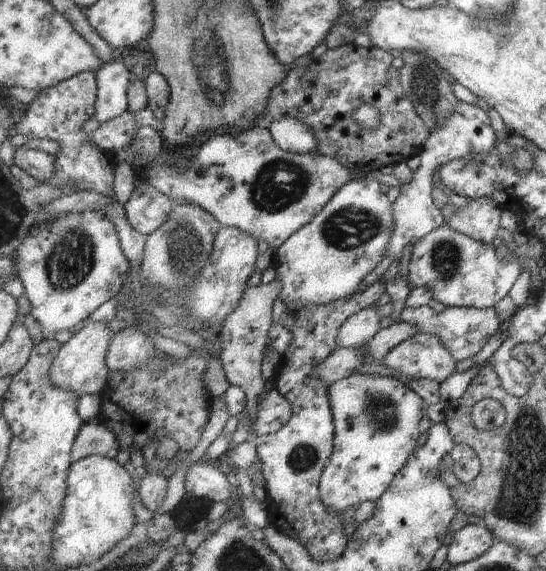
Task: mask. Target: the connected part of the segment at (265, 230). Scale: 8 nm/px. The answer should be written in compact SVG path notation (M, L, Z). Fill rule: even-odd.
M267 127L248 128L250 131L242 135L210 135L199 141L192 147L192 160L189 161L184 171L179 171L176 165L160 161L158 157L154 161L148 161L146 157L136 157L135 170L142 179L160 193L170 199L184 199L192 205L198 205L212 213L222 227L234 227L248 235L252 235L256 241L264 241L268 247L279 249L286 244L294 233L298 233L304 225L308 225L336 195L346 183L361 177L366 179L368 173L362 169L348 169L338 163L337 159L317 152L290 153L280 149Z

